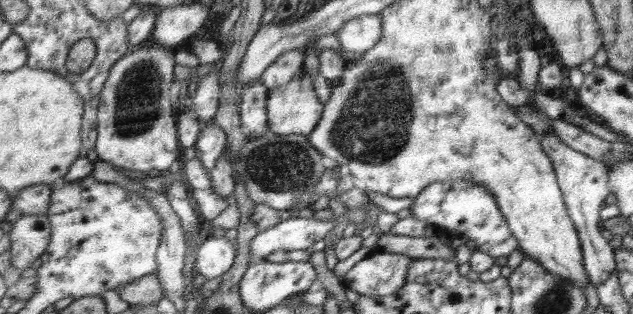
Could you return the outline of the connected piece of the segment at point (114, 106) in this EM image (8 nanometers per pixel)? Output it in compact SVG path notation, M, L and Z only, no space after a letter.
M152 43L132 50L114 65L99 107L96 150L102 160L144 173L158 169L164 174L178 158L178 132L168 92L174 78L174 66L174 52Z

